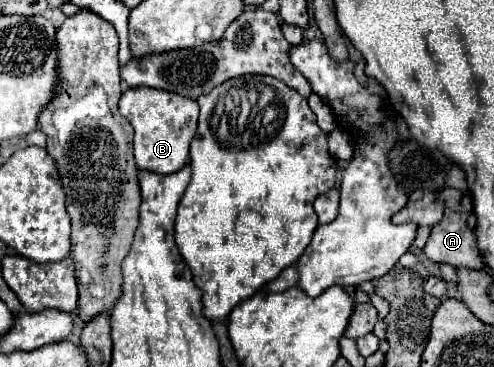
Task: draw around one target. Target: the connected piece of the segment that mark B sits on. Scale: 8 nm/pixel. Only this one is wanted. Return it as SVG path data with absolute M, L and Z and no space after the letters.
M128 88L120 98L120 114L134 128L134 158L140 170L156 174L172 174L188 162L190 142L196 136L198 102L180 98L180 94L168 94L168 90Z

